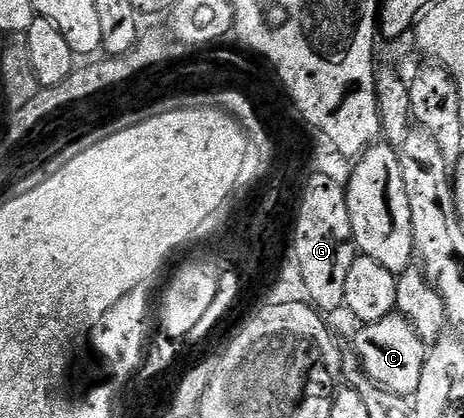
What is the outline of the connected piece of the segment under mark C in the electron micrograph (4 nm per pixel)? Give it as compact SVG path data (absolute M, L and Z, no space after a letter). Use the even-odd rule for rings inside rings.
M392 313L381 321L368 323L358 328L359 336L355 339L354 354L359 357L359 366L378 387L400 397L414 396L421 380L422 367L428 355L428 344L421 341L417 329L404 315Z

